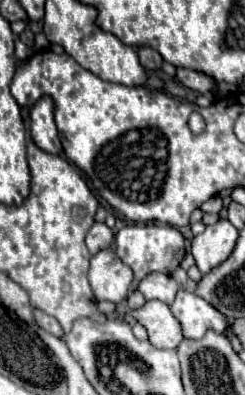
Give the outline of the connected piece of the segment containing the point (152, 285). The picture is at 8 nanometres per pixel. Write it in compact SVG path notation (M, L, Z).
M152 273L150 277L144 277L138 291L146 297L146 301L162 301L162 303L172 303L176 293L178 293L180 285L170 277L170 275L164 275L164 273Z

